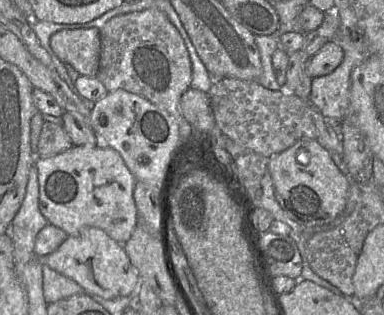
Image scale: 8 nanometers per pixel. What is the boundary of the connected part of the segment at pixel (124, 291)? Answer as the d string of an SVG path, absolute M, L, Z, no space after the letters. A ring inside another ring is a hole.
M86 227L79 234L68 236L53 254L42 260L55 271L78 283L86 294L105 299L131 296L136 293L141 281L124 246L97 227Z

